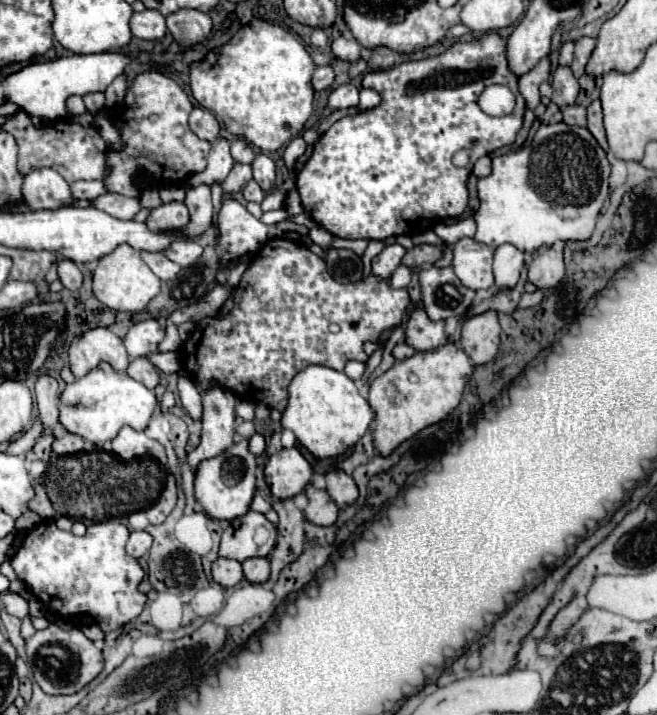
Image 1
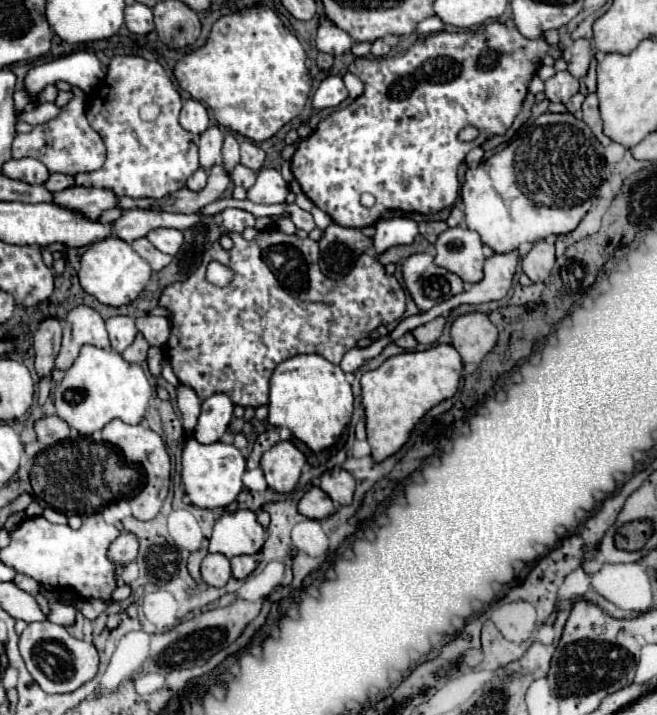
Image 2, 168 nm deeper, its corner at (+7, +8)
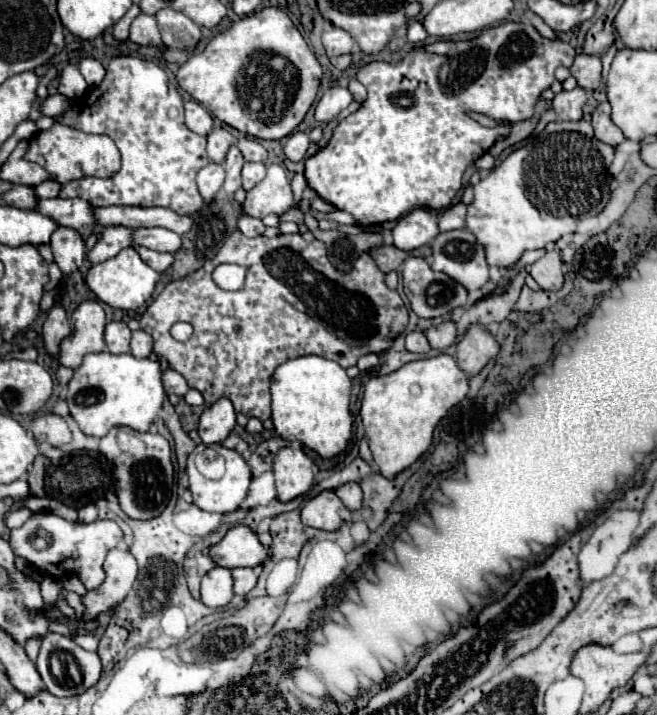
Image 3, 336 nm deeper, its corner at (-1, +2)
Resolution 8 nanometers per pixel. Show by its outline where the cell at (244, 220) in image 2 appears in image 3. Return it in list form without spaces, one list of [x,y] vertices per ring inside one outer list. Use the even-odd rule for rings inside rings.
[[[243,214],[237,222],[237,228],[245,234],[245,236],[261,236],[265,232],[265,224],[259,220],[259,218],[253,218],[253,216],[247,216]]]

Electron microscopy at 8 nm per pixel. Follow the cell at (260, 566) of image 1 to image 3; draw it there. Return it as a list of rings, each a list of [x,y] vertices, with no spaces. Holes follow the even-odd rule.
[[[233,568],[233,588],[235,594],[245,596],[257,584],[257,574],[253,568]]]

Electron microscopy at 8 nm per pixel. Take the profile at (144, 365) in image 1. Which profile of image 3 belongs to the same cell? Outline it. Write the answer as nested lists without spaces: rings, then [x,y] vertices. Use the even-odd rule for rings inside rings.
[[[137,330],[133,332],[133,338],[131,338],[131,354],[135,358],[149,358],[153,352],[153,338],[143,332],[143,330]]]

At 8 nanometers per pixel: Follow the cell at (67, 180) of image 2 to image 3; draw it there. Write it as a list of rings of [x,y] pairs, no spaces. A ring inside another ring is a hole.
[[[47,180],[47,182],[39,184],[39,186],[35,188],[35,192],[37,192],[39,198],[55,198],[55,196],[61,192],[61,184],[55,182],[55,180]]]

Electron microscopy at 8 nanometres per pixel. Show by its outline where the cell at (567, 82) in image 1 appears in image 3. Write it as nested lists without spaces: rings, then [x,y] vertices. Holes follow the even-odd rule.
[[[577,86],[573,90],[561,90],[553,98],[553,110],[557,112],[559,120],[581,120],[583,104],[587,100],[587,92]]]

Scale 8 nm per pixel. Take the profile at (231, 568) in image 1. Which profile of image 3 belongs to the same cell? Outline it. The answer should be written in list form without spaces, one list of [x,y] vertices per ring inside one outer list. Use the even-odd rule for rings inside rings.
[[[215,566],[203,576],[201,582],[201,600],[211,608],[221,608],[229,604],[233,598],[233,578],[231,570],[223,566]]]

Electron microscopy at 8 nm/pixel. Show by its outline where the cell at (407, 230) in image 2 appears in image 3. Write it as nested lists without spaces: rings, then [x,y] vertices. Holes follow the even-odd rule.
[[[417,208],[407,216],[403,216],[391,232],[393,232],[393,246],[399,246],[399,250],[409,252],[421,248],[439,234],[437,216],[429,210]]]

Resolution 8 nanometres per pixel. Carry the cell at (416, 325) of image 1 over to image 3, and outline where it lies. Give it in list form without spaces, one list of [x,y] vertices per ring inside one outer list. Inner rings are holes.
[[[445,320],[437,326],[431,326],[429,330],[425,330],[425,336],[431,344],[431,348],[439,348],[439,350],[445,350],[449,348],[455,338],[457,338],[457,332],[455,332],[455,324],[451,320]]]

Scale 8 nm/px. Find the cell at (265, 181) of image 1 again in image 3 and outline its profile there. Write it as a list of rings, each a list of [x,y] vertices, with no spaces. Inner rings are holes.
[[[239,138],[237,146],[247,162],[267,162],[267,150],[255,138]]]

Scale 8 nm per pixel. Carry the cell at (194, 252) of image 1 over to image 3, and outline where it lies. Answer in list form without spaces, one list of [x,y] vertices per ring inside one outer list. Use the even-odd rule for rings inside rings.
[[[139,228],[133,234],[133,242],[135,242],[135,248],[145,246],[145,248],[151,248],[157,252],[175,254],[175,252],[179,252],[181,236],[167,228]]]

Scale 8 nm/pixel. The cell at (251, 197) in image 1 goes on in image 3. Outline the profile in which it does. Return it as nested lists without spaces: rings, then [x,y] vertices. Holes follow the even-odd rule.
[[[247,162],[243,166],[243,188],[251,190],[255,184],[259,184],[265,178],[265,164],[261,162]]]

